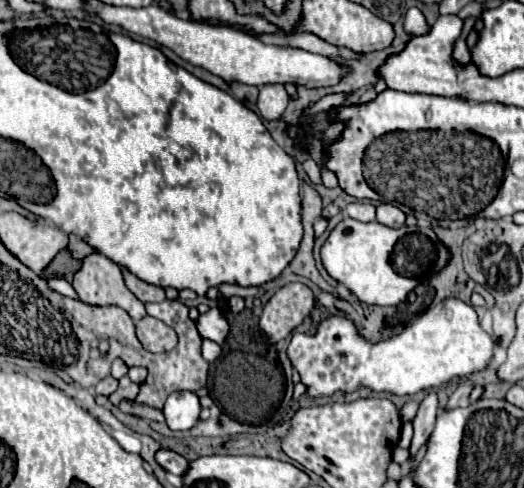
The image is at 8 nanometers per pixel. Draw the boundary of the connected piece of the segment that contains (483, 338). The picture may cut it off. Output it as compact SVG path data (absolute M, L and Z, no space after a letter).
M447 298L441 300L437 306L429 308L427 312L423 312L421 316L417 316L417 320L407 324L403 332L381 342L371 342L365 336L361 336L353 320L331 314L317 324L317 330L313 334L295 332L287 346L287 356L291 360L293 370L299 372L301 382L305 384L305 394L309 398L333 396L337 390L355 392L359 388L369 388L373 392L391 392L397 396L411 396L417 394L419 390L439 388L441 384L447 384L455 376L463 378L471 376L477 370L483 370L489 364L495 346L497 346L495 338L479 326L477 312L473 310L473 306L465 304L459 298Z

